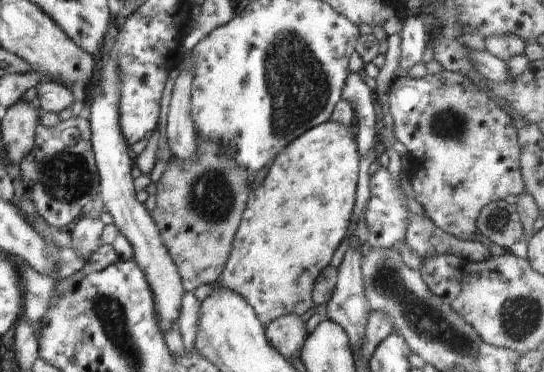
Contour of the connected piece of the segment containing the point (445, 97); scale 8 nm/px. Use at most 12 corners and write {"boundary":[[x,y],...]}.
{"boundary":[[399,73],[409,189],[446,234],[525,190],[511,116],[466,75]]}

